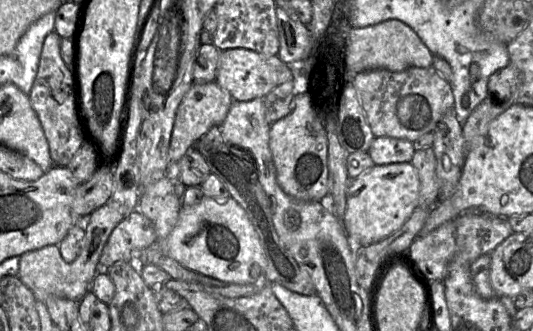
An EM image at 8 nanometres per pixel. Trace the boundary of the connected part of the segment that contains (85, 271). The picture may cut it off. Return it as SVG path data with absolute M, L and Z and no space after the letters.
M112 199L89 215L85 229L83 246L78 257L67 263L61 256L58 245L48 245L20 256L17 276L28 287L36 300L45 302L50 296L79 302L91 290L91 284L98 273L98 263L102 250L113 229L125 218L122 207Z

